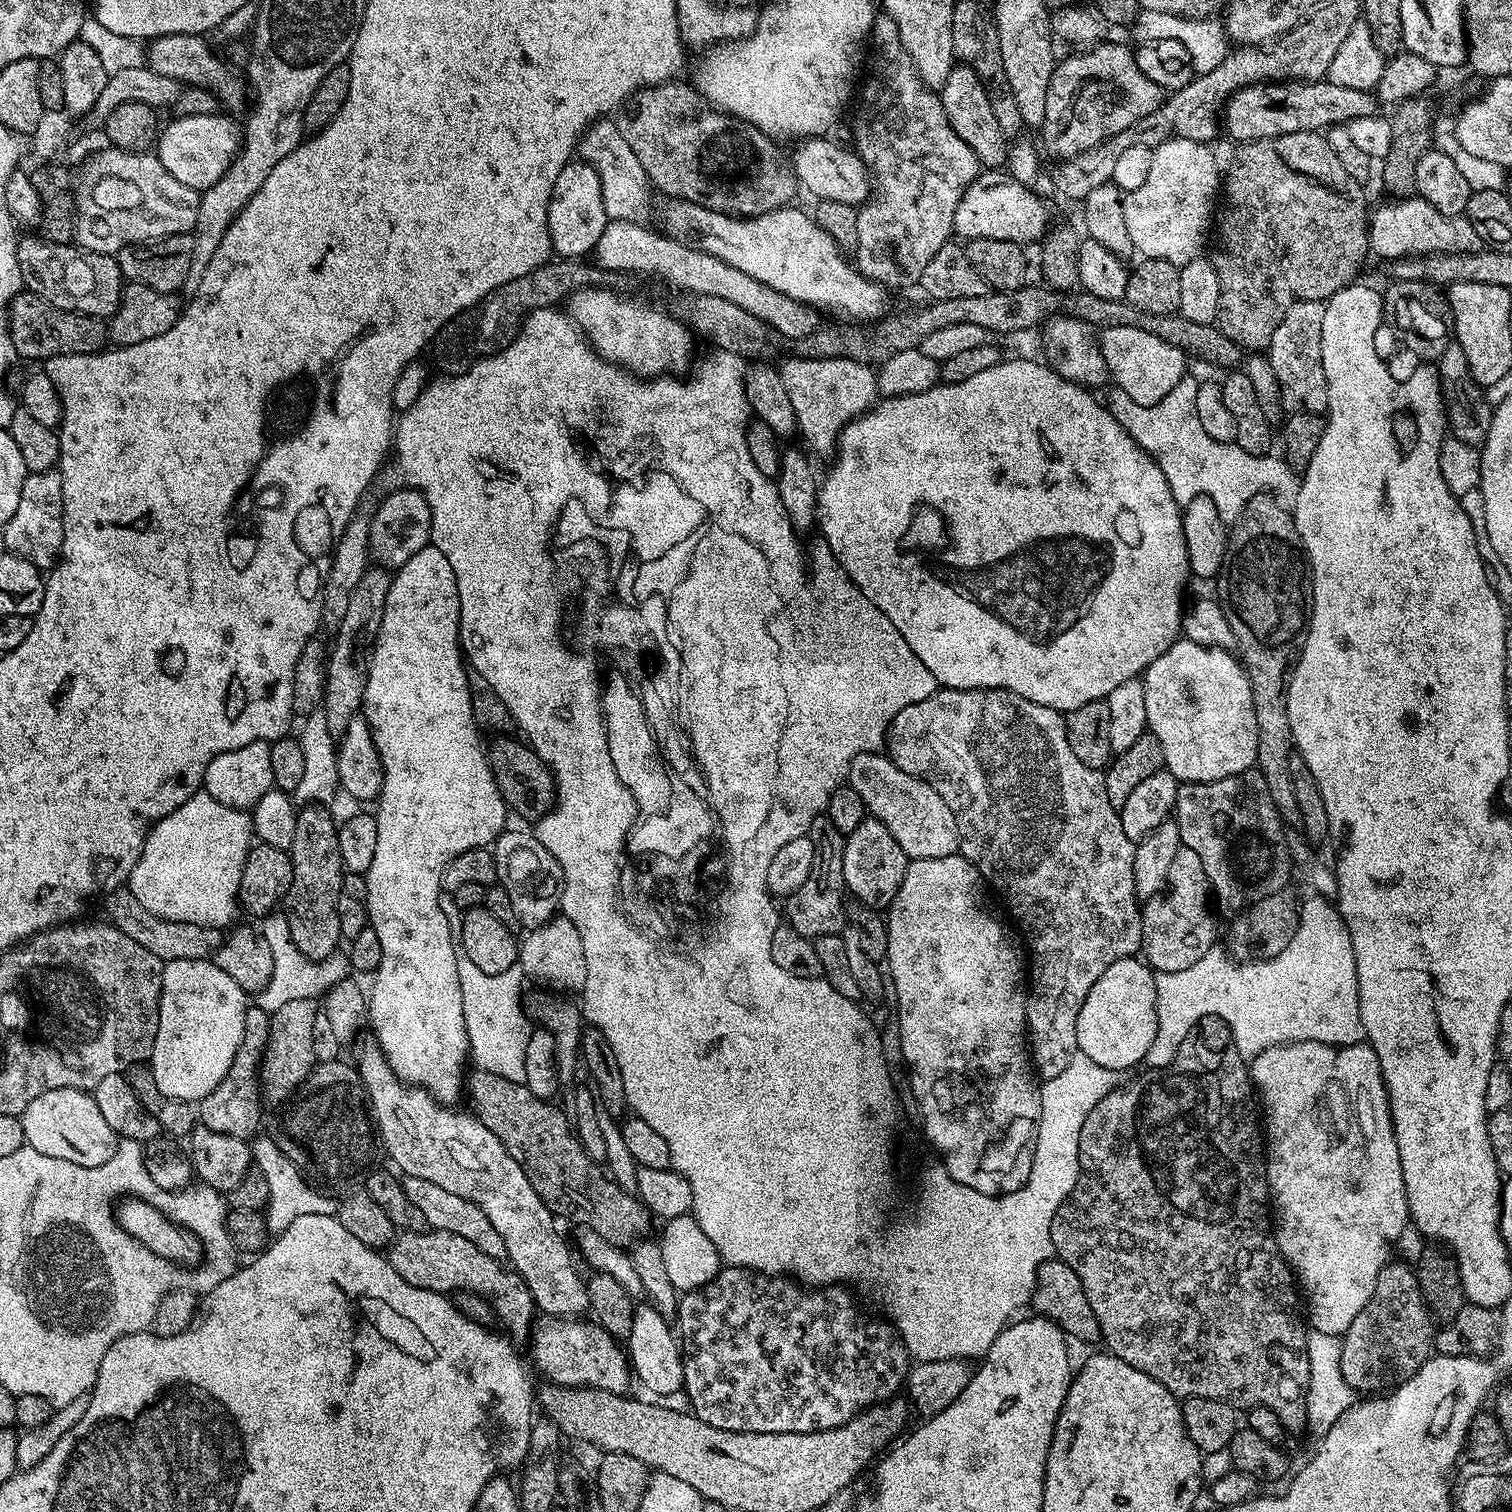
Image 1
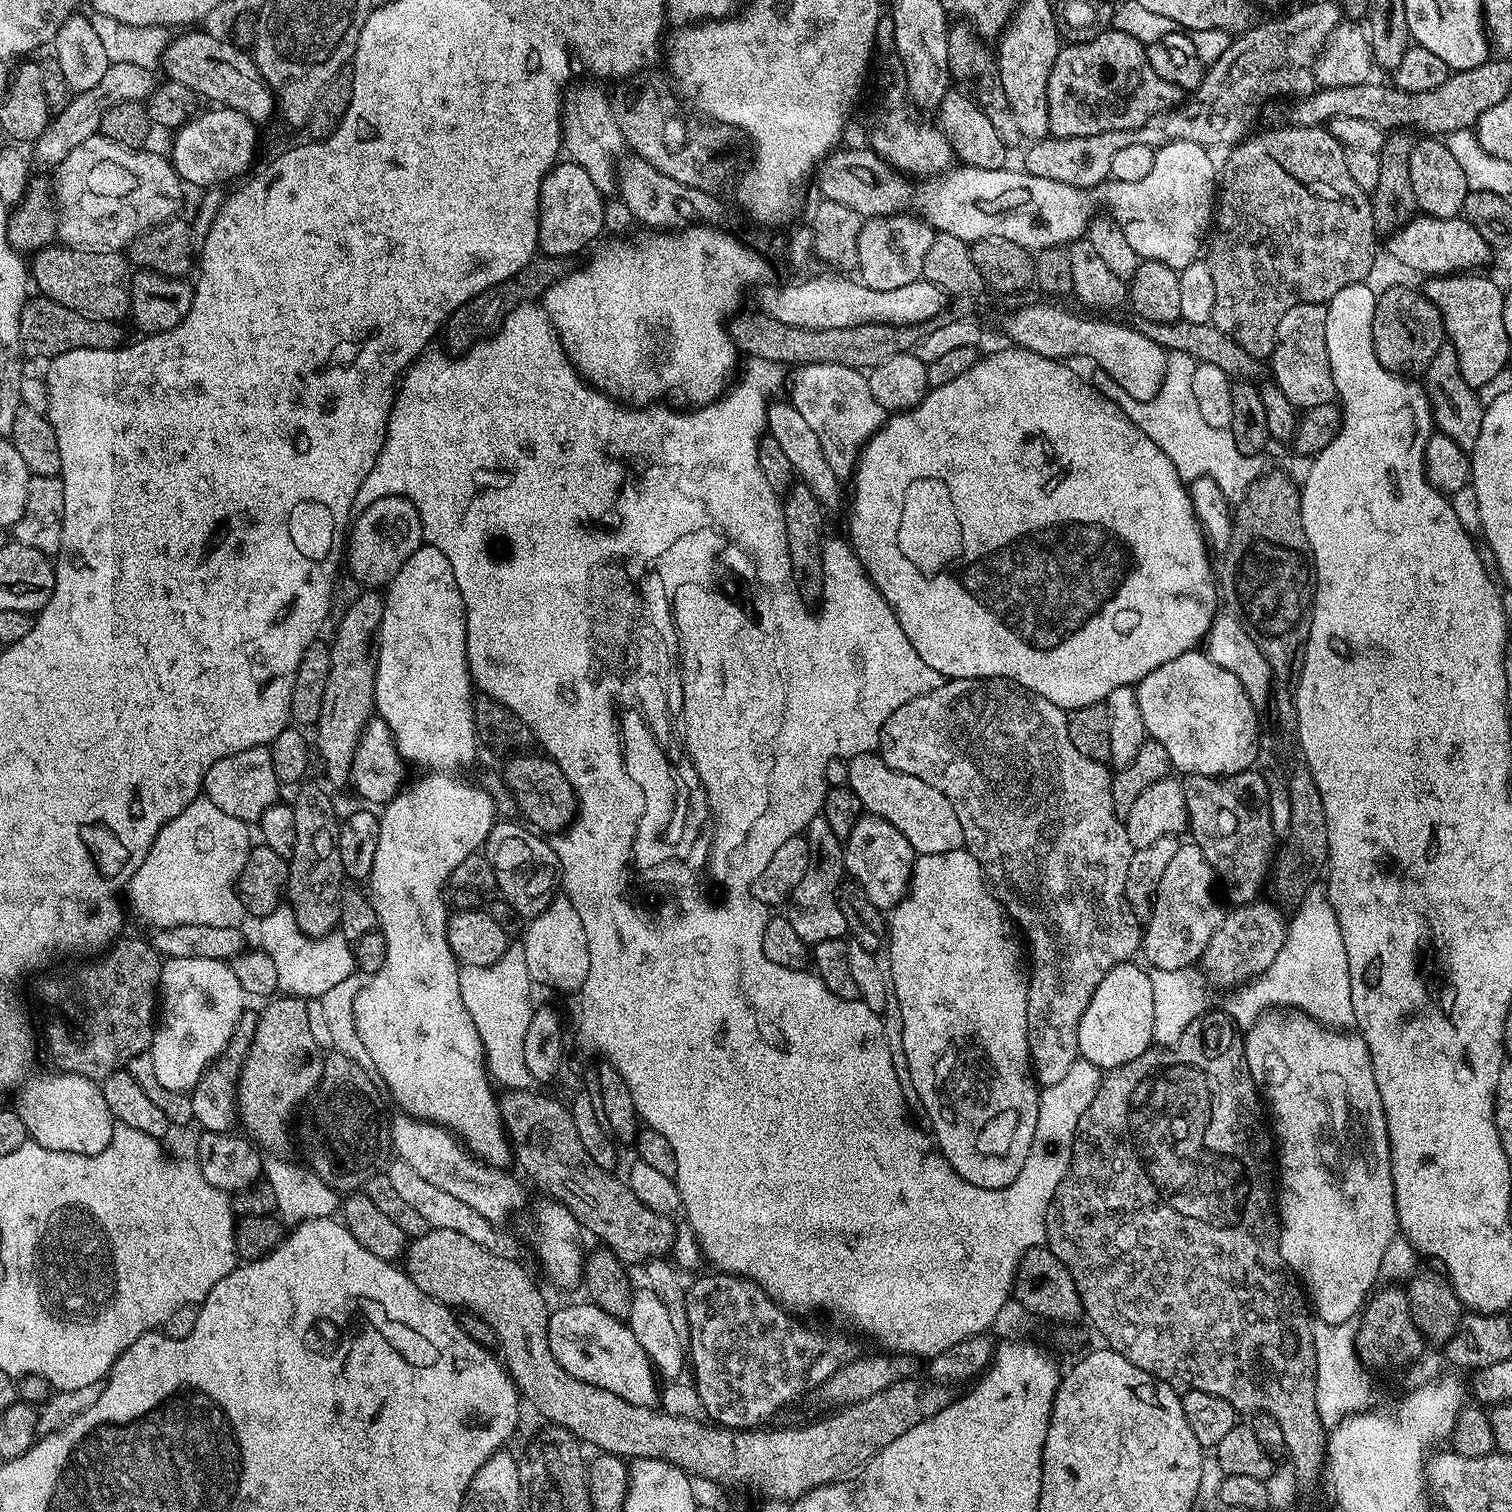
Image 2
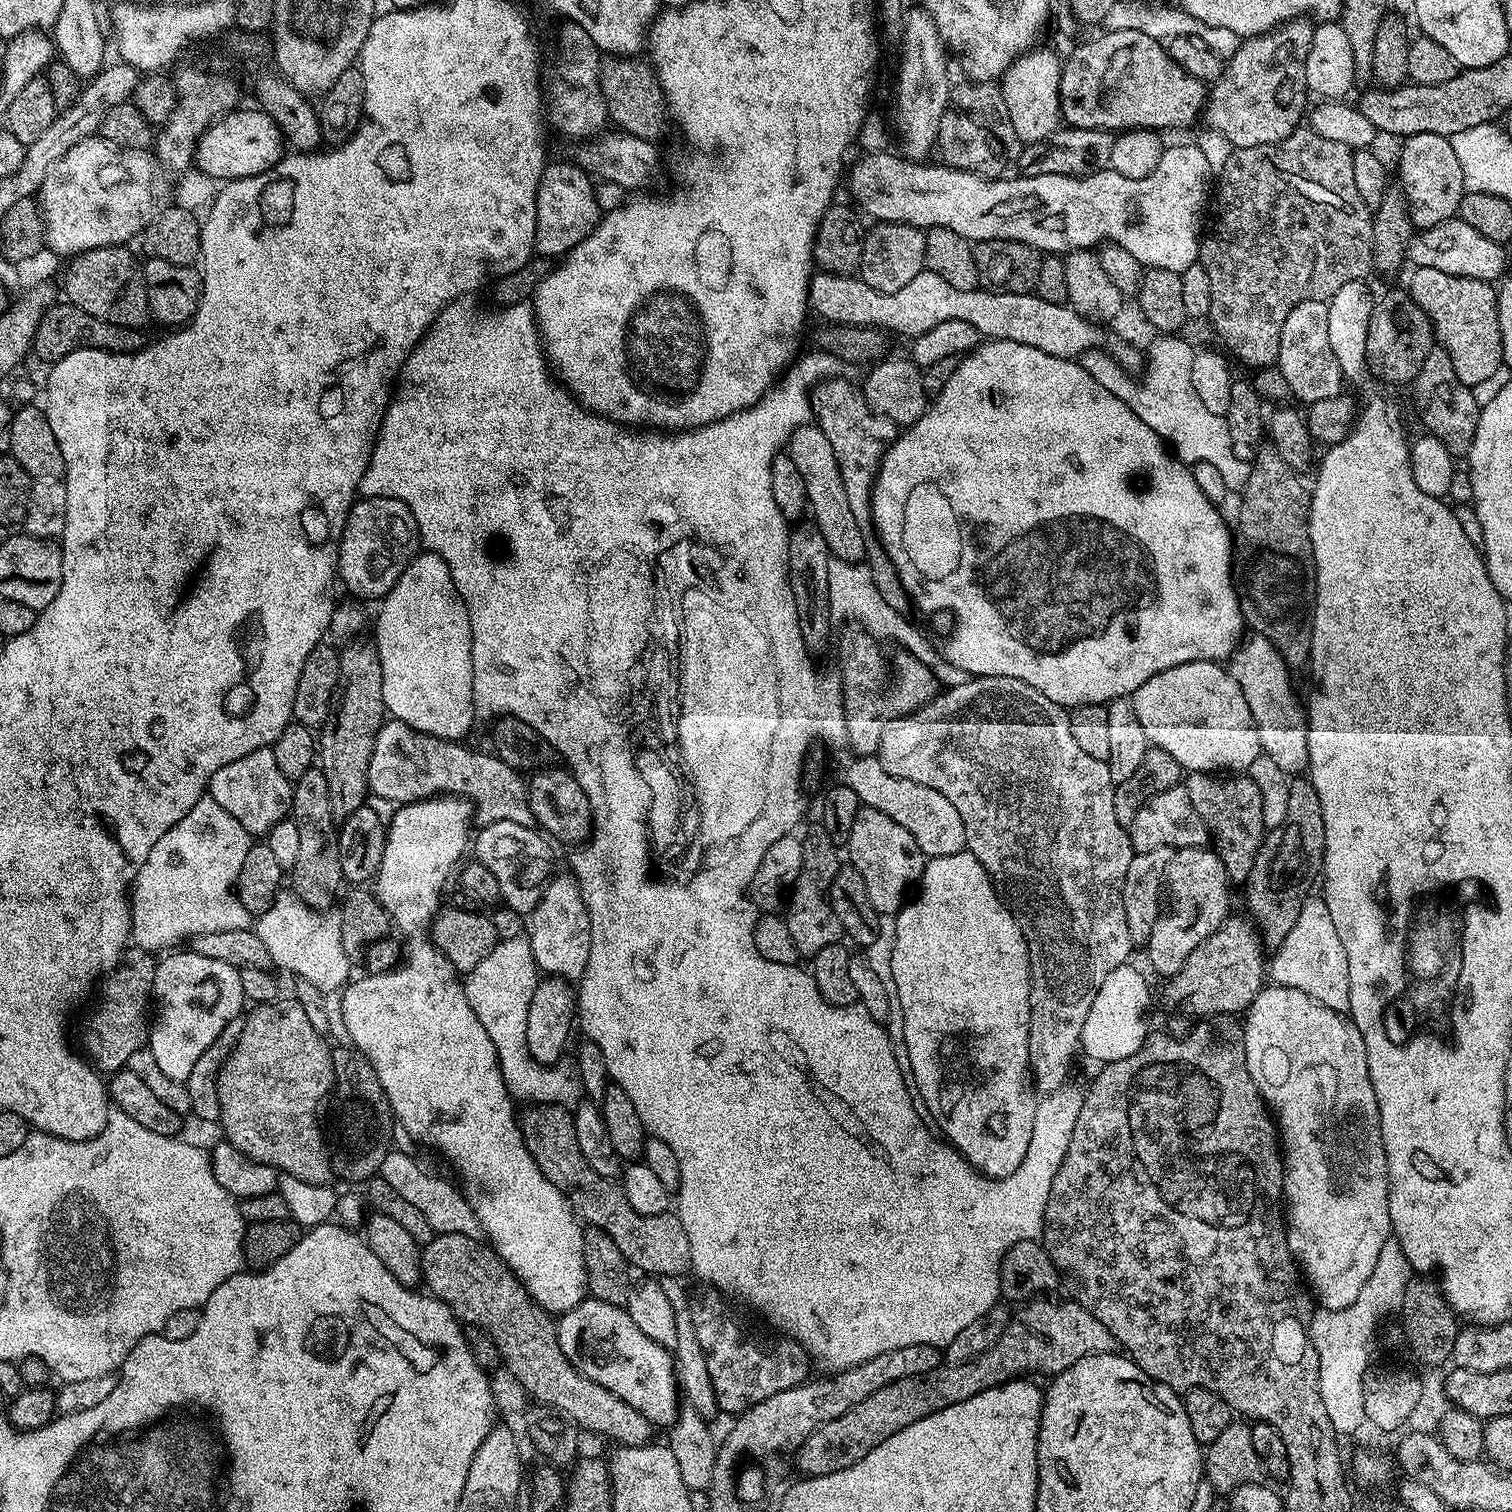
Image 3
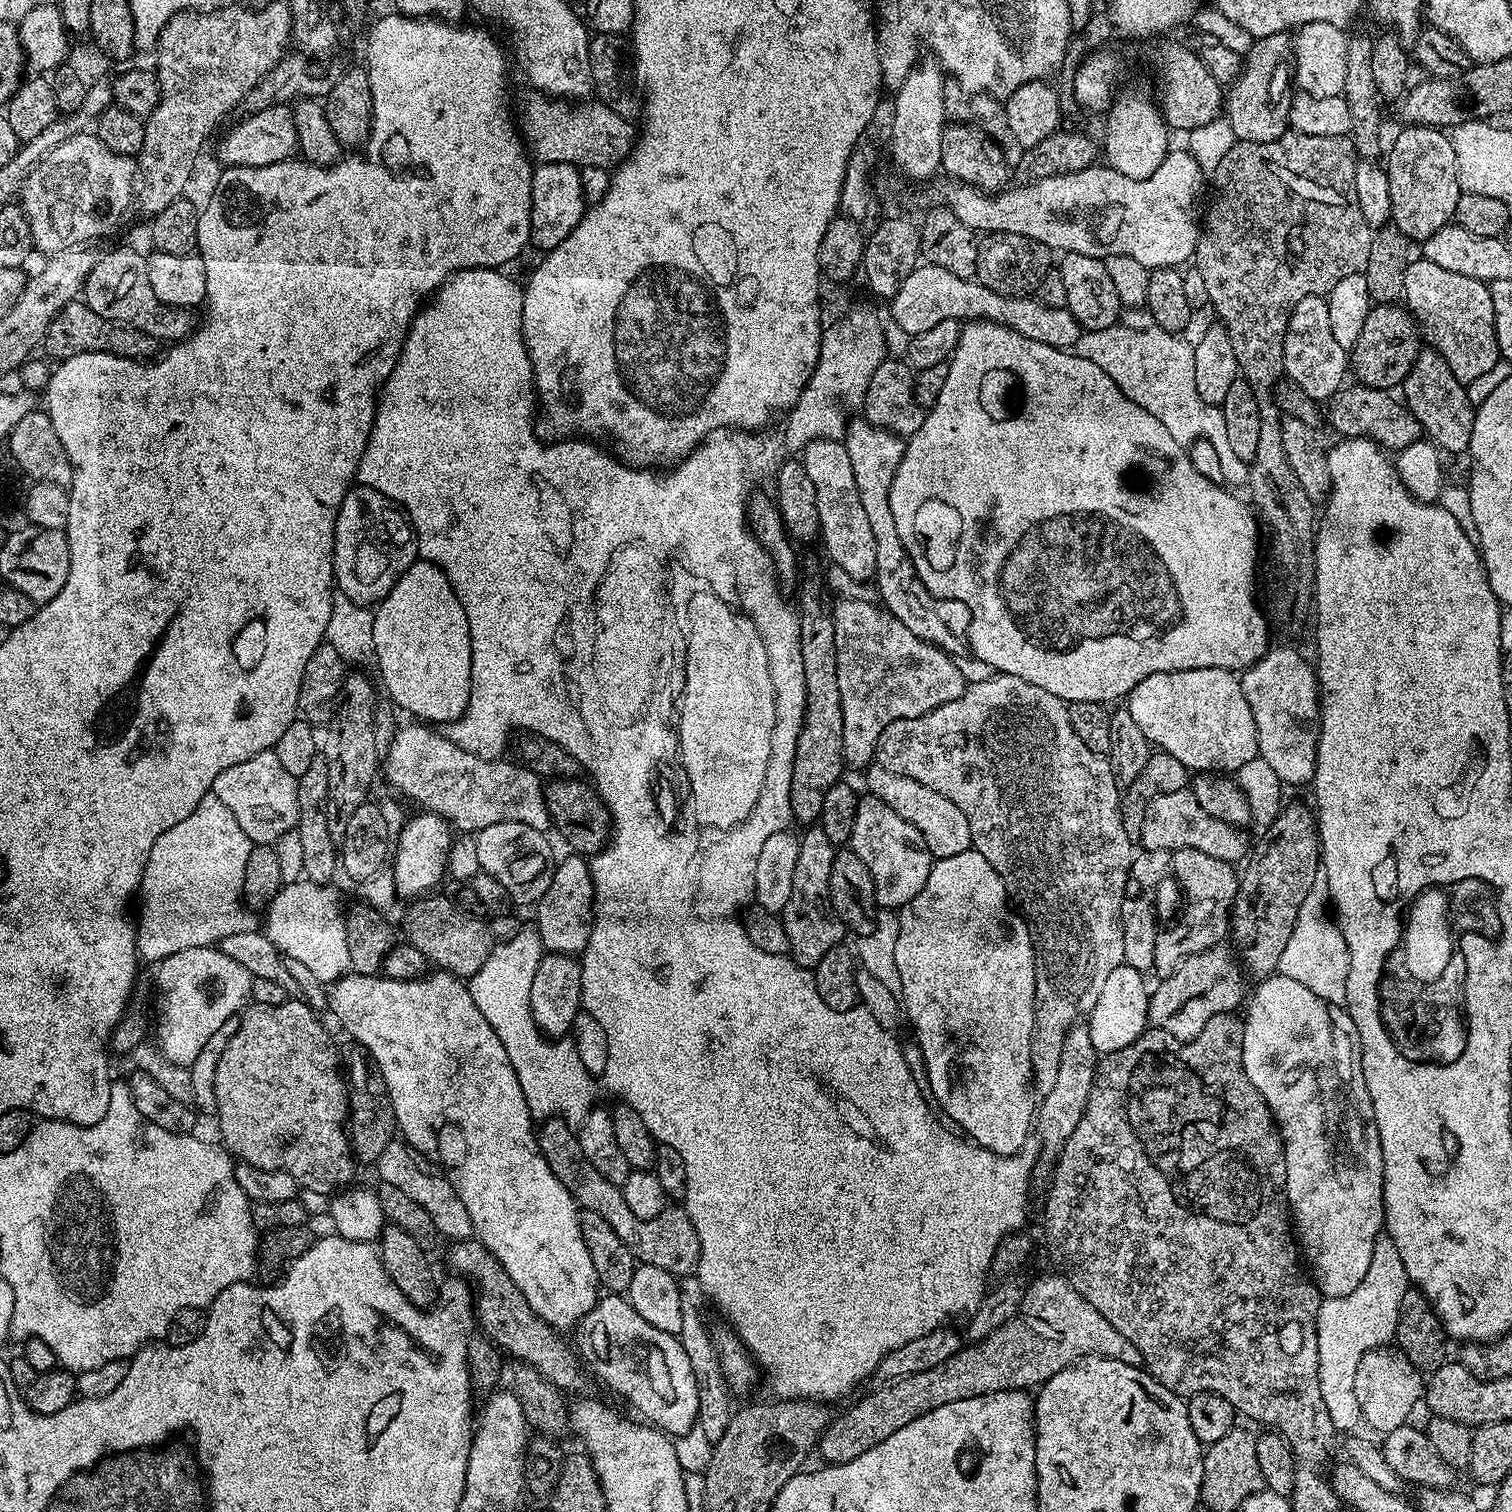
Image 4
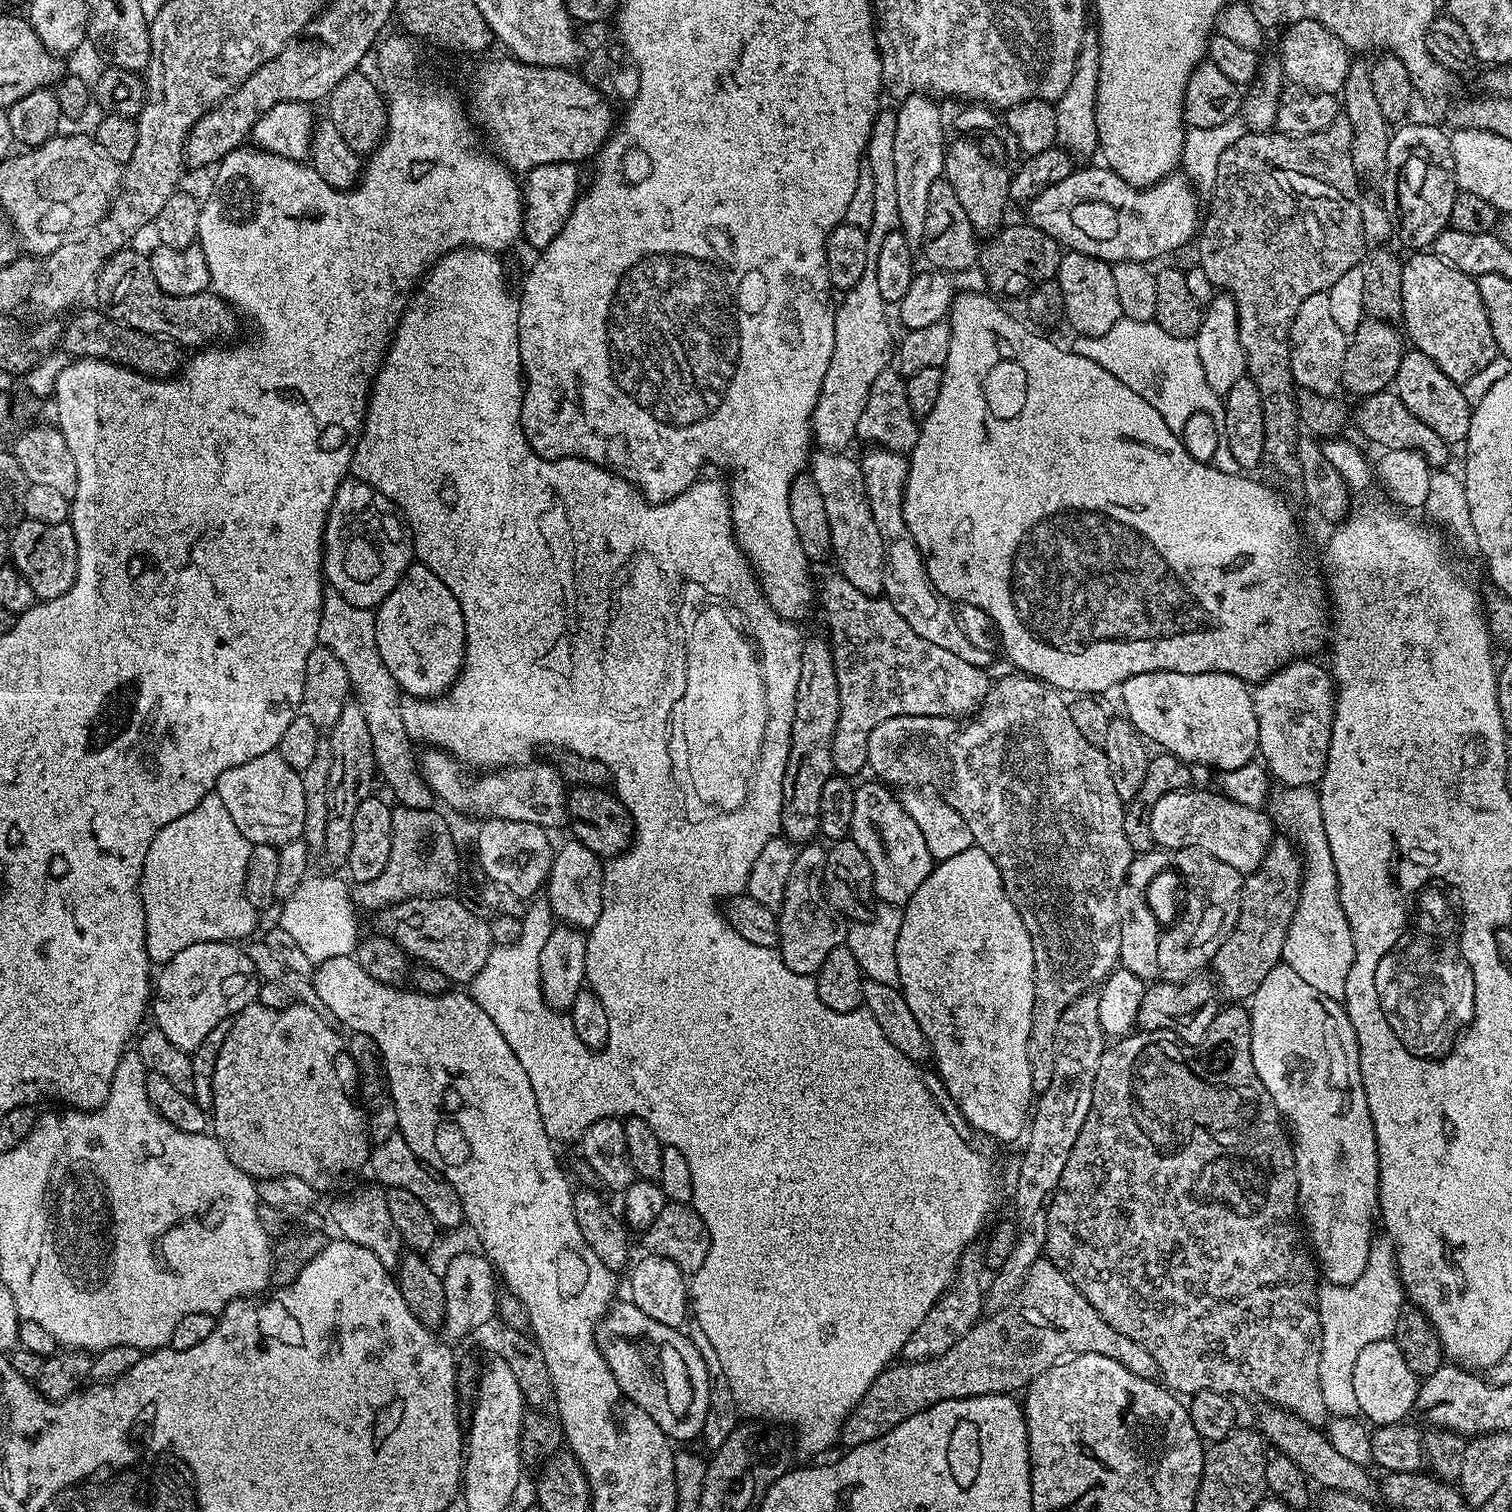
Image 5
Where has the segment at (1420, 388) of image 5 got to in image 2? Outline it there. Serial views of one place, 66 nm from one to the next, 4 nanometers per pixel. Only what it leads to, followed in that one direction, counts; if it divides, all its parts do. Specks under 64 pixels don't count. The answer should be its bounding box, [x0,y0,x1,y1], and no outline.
[1422,343,1485,450]

